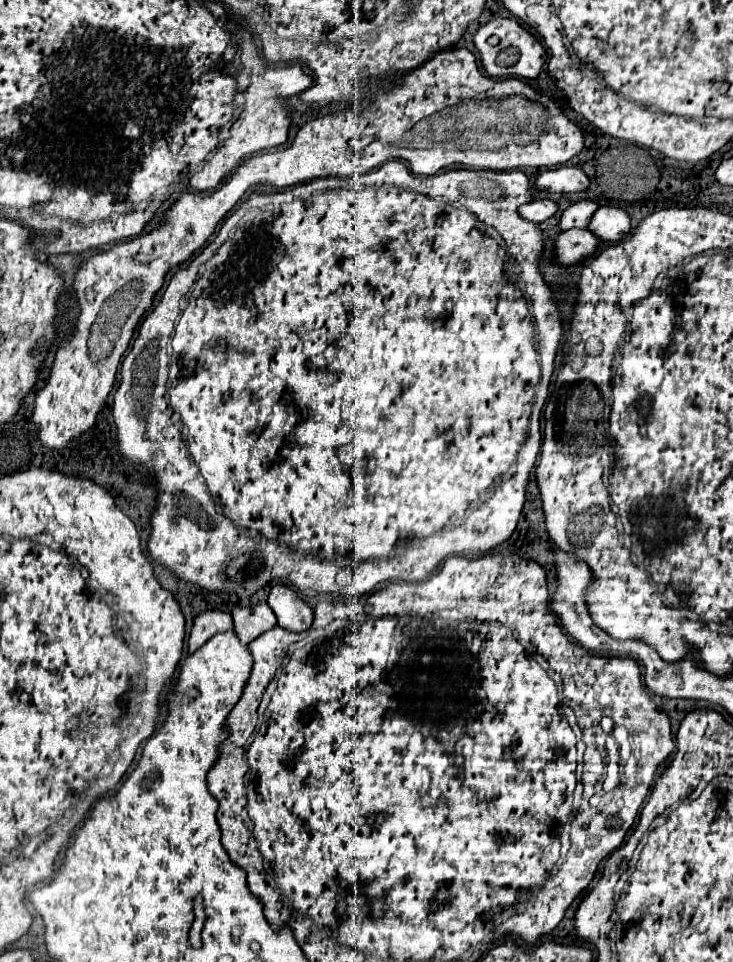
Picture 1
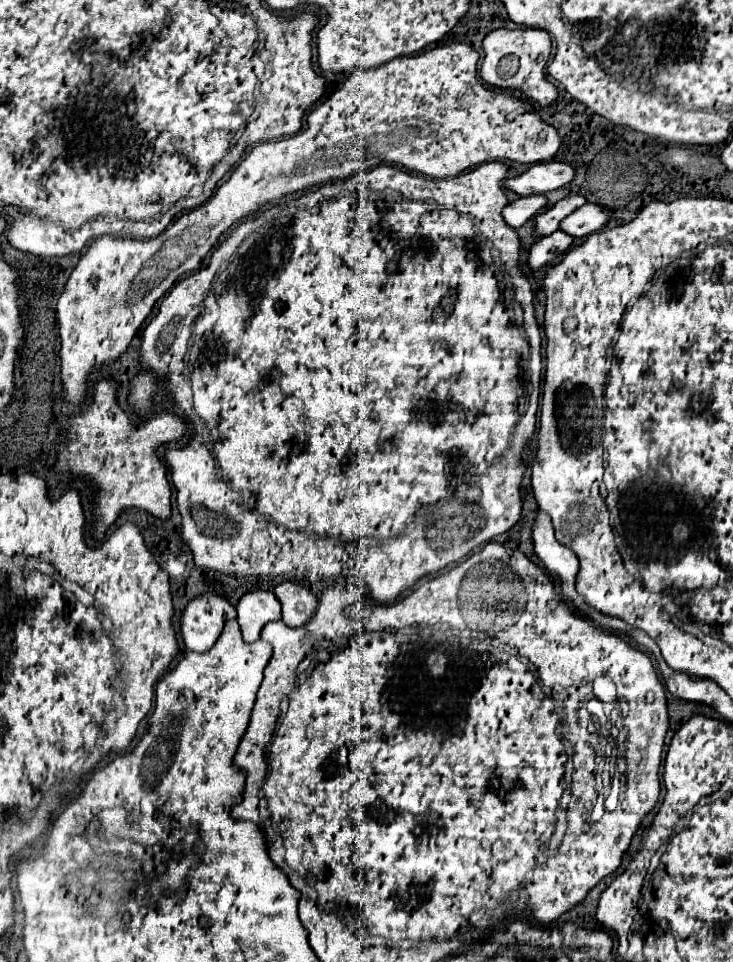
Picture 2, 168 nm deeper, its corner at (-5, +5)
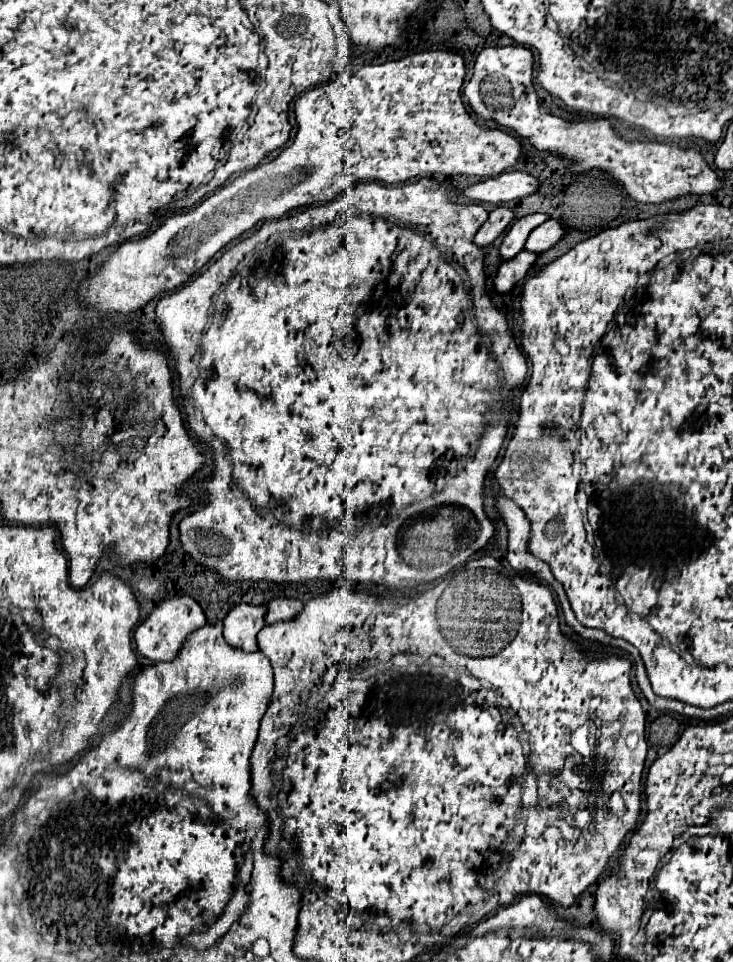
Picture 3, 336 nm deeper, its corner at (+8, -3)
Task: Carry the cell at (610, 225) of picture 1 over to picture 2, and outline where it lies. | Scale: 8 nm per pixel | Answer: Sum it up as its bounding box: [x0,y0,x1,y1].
[558,204,608,238]

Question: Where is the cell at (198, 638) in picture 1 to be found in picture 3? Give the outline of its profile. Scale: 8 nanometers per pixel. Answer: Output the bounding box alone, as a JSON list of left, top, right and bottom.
[135,596,207,662]

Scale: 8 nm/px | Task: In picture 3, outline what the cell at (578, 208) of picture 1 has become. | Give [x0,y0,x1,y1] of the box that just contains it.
[499,212,549,260]

